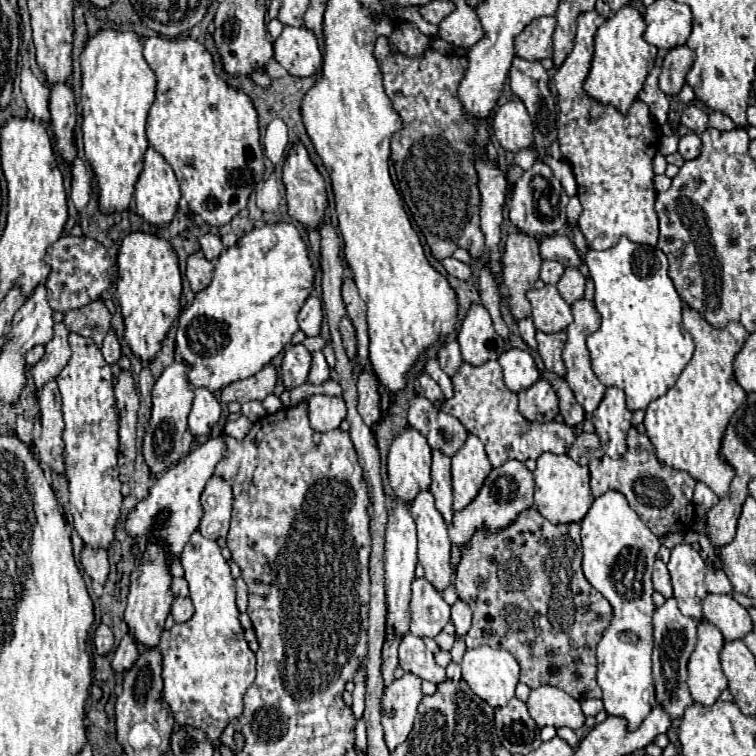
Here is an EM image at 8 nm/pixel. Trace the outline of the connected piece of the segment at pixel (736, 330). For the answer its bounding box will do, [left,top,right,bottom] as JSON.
[646,306,748,498]

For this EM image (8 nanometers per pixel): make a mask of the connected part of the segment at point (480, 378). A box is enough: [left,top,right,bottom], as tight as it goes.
[442,360,576,466]

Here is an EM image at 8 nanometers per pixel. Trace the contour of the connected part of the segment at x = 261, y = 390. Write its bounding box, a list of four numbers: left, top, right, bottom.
[220,364,278,402]

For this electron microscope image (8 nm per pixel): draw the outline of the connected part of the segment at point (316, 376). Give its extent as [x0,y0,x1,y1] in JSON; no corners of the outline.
[308,352,330,384]

